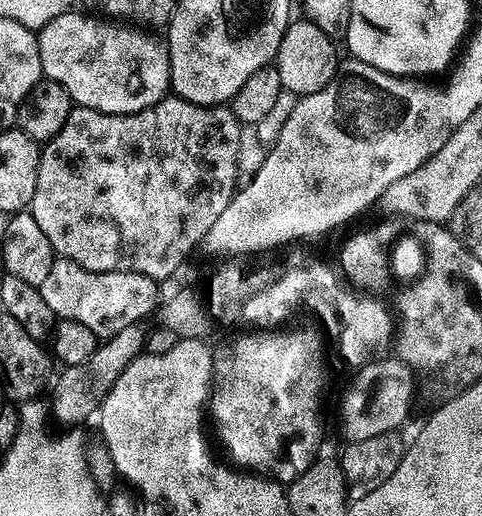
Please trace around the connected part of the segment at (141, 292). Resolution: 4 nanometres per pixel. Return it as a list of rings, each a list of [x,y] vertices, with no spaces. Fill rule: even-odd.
[[[54,257],[51,272],[47,272],[47,280],[39,287],[43,300],[51,307],[51,312],[58,319],[78,321],[91,328],[98,339],[104,340],[123,332],[123,328],[144,323],[149,313],[156,311],[159,306],[159,286],[156,281],[139,272],[91,272],[79,264],[66,258]]]

